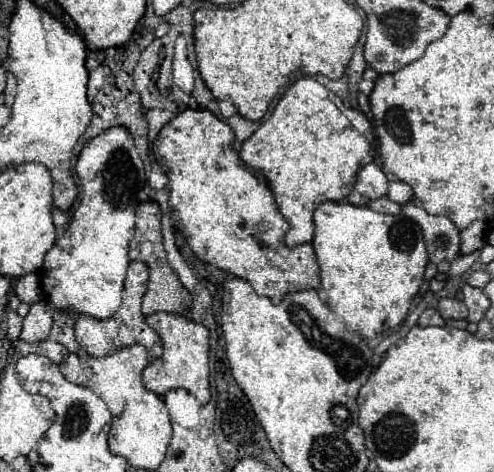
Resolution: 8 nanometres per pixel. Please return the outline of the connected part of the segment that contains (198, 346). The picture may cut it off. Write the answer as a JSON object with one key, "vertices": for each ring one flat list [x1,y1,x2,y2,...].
{"vertices":[[153,313,147,317,147,323,161,335,163,339,163,355,153,359,143,371,143,385,157,395,165,395,173,389,185,389,197,397,199,403,209,401,209,329,203,323,189,321,183,315,173,313]]}

